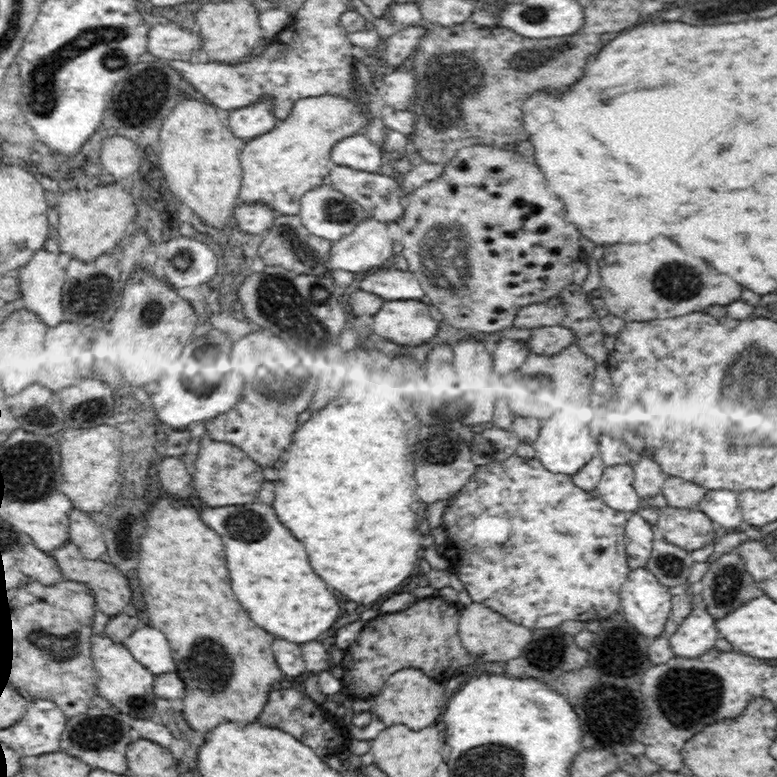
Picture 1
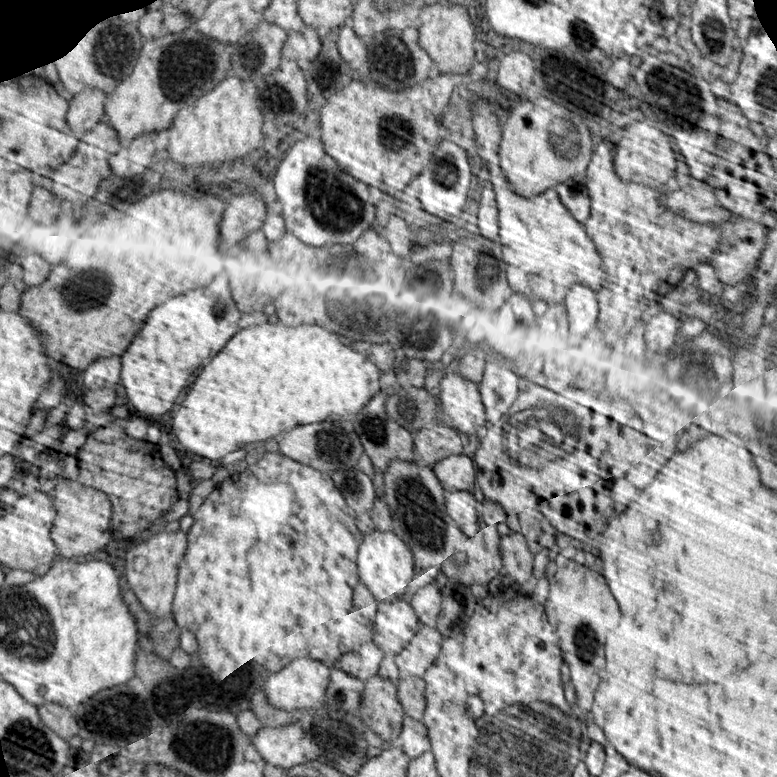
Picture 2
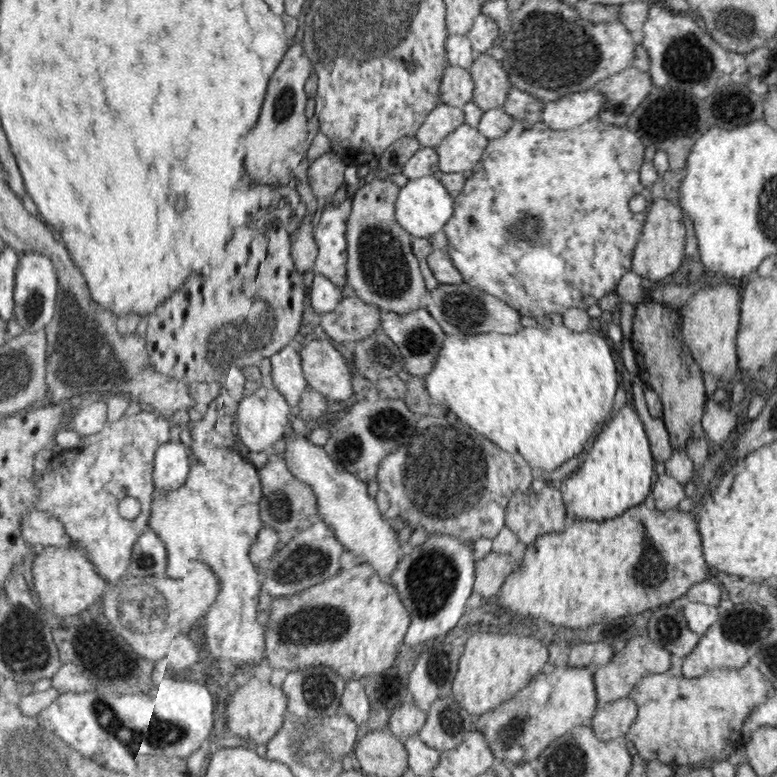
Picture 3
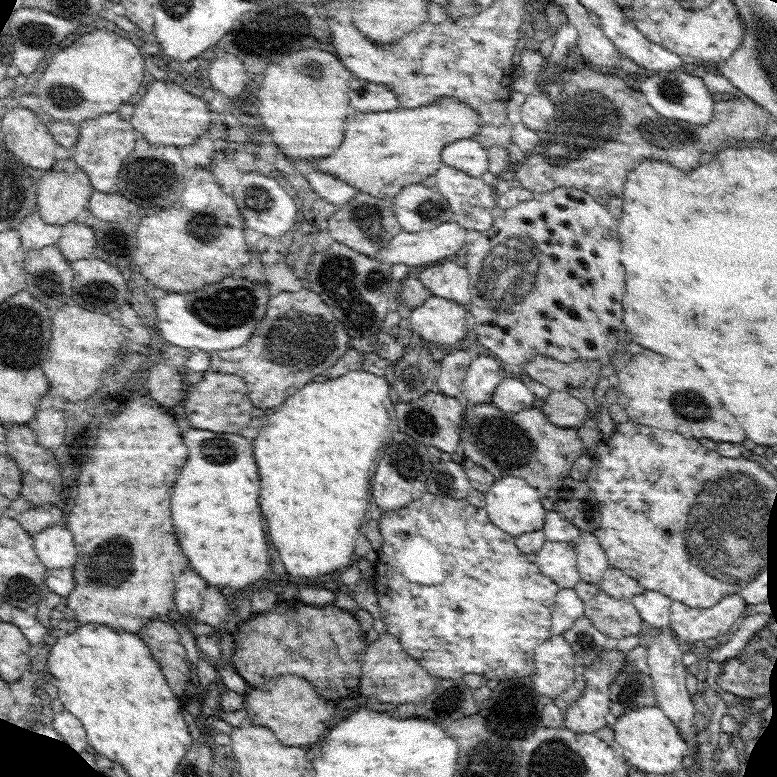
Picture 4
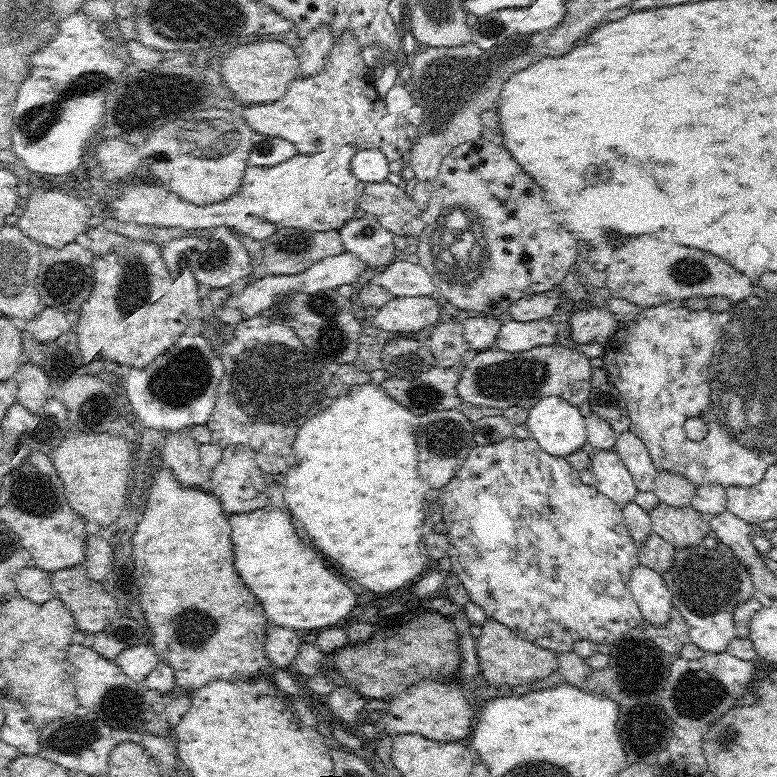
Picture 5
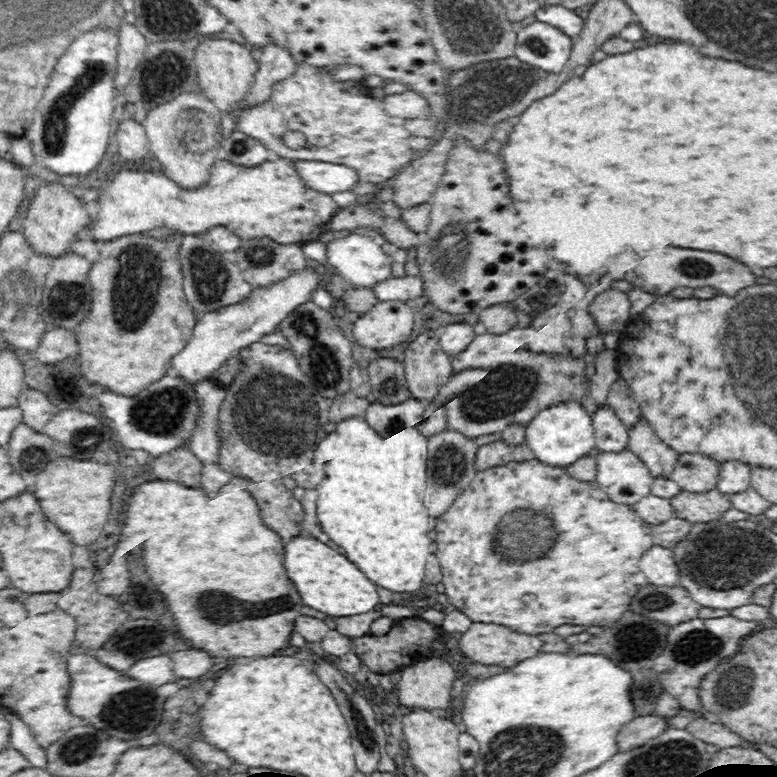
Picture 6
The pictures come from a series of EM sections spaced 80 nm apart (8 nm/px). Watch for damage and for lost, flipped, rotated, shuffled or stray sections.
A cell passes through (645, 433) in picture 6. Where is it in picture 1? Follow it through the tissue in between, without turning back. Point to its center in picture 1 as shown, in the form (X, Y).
(650, 479)

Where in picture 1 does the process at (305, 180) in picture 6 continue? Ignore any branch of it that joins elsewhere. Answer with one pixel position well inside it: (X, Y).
(360, 152)

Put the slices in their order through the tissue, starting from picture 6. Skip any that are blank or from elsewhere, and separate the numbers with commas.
6, 3, 5, 2, 4, 1

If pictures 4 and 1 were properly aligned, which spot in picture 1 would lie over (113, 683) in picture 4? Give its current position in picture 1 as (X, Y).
(261, 768)

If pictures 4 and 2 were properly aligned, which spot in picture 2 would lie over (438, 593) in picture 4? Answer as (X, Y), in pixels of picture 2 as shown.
(253, 546)

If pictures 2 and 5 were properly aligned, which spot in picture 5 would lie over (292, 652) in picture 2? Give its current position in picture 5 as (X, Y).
(624, 593)

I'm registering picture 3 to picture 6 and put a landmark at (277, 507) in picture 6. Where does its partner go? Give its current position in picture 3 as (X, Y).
(549, 510)

